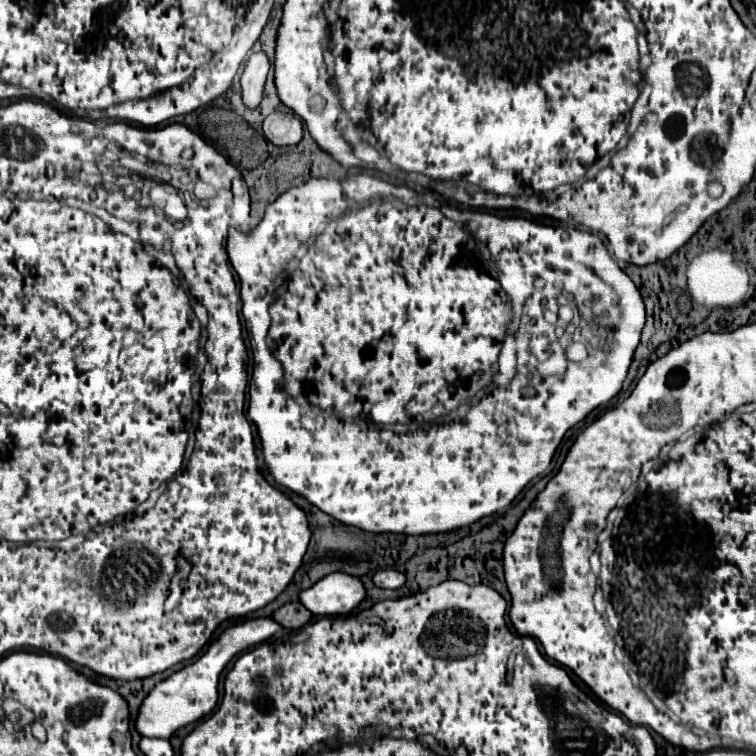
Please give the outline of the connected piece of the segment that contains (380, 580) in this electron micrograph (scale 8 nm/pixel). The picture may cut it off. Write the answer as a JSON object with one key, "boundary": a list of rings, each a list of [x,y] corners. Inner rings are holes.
{"boundary":[[[377,570],[375,576],[373,576],[373,582],[379,588],[397,590],[397,588],[401,588],[405,584],[405,574],[397,572],[397,570]]]}

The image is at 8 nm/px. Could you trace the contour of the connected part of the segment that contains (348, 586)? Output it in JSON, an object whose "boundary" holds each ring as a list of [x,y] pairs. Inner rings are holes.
{"boundary":[[[345,572],[327,574],[299,594],[299,602],[313,616],[345,616],[353,612],[363,598],[365,588],[361,580]]]}

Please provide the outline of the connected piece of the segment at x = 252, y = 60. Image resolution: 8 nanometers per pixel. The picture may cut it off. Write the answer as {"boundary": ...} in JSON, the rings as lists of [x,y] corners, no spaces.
{"boundary":[[[263,52],[259,54],[251,54],[247,60],[247,66],[241,74],[241,90],[243,90],[243,104],[249,110],[259,108],[261,98],[263,98],[263,86],[265,86],[265,78],[269,72],[269,60]]]}

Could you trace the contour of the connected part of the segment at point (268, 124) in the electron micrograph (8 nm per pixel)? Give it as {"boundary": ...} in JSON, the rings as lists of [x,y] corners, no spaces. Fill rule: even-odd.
{"boundary":[[[273,112],[263,122],[265,138],[275,146],[293,146],[303,138],[303,126],[293,114]]]}

